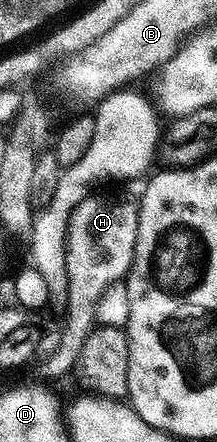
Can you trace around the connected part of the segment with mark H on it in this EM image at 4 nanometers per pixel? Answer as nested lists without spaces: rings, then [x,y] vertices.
[[[90,194],[72,210],[68,220],[66,234],[66,258],[68,298],[65,309],[65,322],[60,329],[60,342],[52,353],[46,355],[41,361],[37,374],[40,381],[52,382],[65,374],[71,374],[76,367],[79,352],[82,351],[83,341],[93,329],[96,323],[96,304],[104,295],[105,288],[113,283],[122,281],[128,274],[130,262],[134,254],[135,236],[138,234],[138,203],[125,196],[103,196],[101,194]]]

